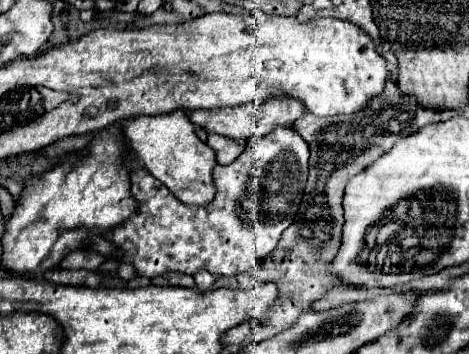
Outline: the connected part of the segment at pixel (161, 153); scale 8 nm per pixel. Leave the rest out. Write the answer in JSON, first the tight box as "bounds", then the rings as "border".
{"bounds":[122,110,216,204],"border":[[[184,110],[158,116],[126,118],[122,120],[122,132],[144,168],[168,190],[172,190],[176,198],[186,204],[208,204],[212,200],[212,168],[216,166],[216,156],[212,148],[208,148],[208,144],[196,136],[194,124],[188,120]]]}

